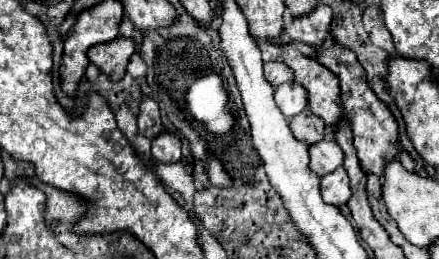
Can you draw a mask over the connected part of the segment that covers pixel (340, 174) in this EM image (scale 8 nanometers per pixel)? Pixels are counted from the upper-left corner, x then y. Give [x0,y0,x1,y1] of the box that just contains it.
[321,168,351,206]

